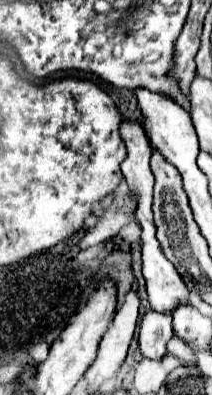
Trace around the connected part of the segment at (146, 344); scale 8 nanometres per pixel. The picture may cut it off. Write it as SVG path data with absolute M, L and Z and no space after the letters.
M147 311L139 331L139 349L145 359L161 361L167 357L167 343L173 339L175 331L169 315Z

